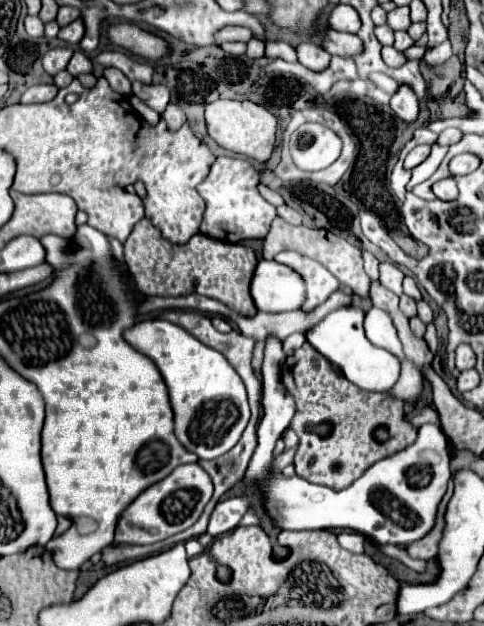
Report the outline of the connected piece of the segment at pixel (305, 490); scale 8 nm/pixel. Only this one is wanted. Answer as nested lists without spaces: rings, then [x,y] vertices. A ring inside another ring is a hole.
[[[268,337],[266,339],[266,357],[264,357],[264,365],[262,365],[262,411],[264,411],[264,415],[262,415],[262,419],[260,419],[260,425],[258,425],[258,445],[256,445],[256,449],[254,449],[254,453],[252,453],[252,459],[250,459],[250,463],[248,463],[248,469],[246,469],[246,477],[244,477],[244,483],[252,483],[252,485],[256,485],[258,489],[260,489],[260,493],[262,493],[262,505],[264,505],[264,509],[266,509],[266,515],[272,519],[272,523],[274,523],[274,527],[278,527],[280,531],[302,531],[302,529],[334,529],[334,527],[340,527],[340,529],[354,529],[354,531],[358,531],[358,533],[362,533],[362,535],[366,535],[366,537],[372,537],[376,543],[380,543],[380,545],[398,545],[398,547],[408,547],[410,543],[414,543],[414,541],[420,541],[422,537],[426,537],[428,533],[430,533],[430,529],[432,529],[432,525],[436,523],[436,513],[438,513],[438,505],[440,505],[440,501],[442,501],[442,497],[444,497],[444,493],[446,493],[446,487],[448,487],[448,479],[450,479],[450,453],[448,453],[448,439],[444,437],[444,433],[440,431],[438,433],[438,427],[440,425],[432,425],[432,423],[428,423],[428,425],[422,425],[420,427],[420,431],[418,431],[418,439],[410,445],[410,447],[406,447],[406,449],[402,449],[402,451],[398,451],[398,453],[394,453],[394,455],[390,455],[390,457],[386,457],[386,459],[380,459],[378,463],[374,463],[372,467],[368,467],[366,471],[364,471],[364,475],[362,477],[358,477],[350,487],[346,487],[346,489],[340,489],[340,491],[334,491],[334,489],[330,489],[330,487],[322,487],[322,485],[314,485],[314,483],[310,483],[310,481],[306,481],[306,479],[302,479],[302,477],[298,477],[298,475],[294,475],[294,477],[286,477],[282,471],[276,471],[274,469],[274,445],[276,445],[276,441],[282,437],[282,433],[288,429],[288,425],[290,425],[290,421],[292,421],[292,417],[294,417],[294,413],[296,413],[296,405],[294,405],[294,397],[286,391],[286,387],[282,385],[281,381],[281,370],[283,364],[285,363],[286,356],[284,351],[282,351],[282,343],[276,339],[276,337]]]

